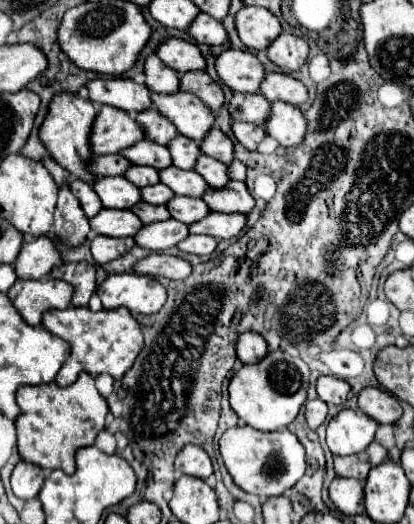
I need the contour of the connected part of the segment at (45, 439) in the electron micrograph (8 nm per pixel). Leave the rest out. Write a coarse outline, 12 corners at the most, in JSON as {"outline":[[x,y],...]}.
{"outline":[[94,378],[22,386],[20,458],[76,470],[108,414]]}

